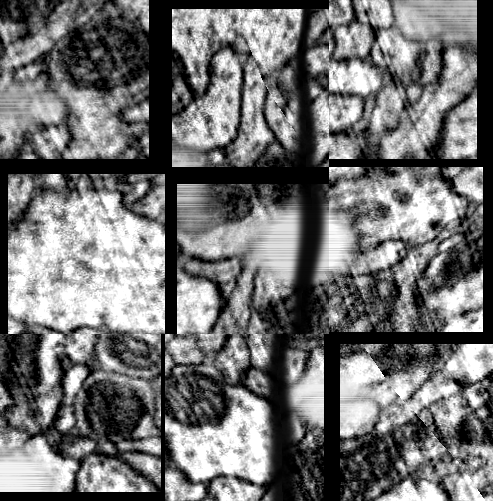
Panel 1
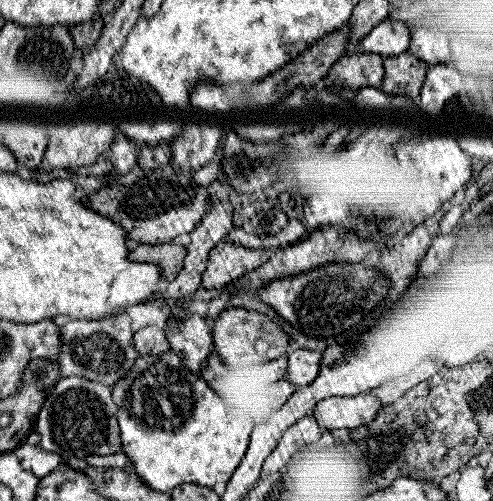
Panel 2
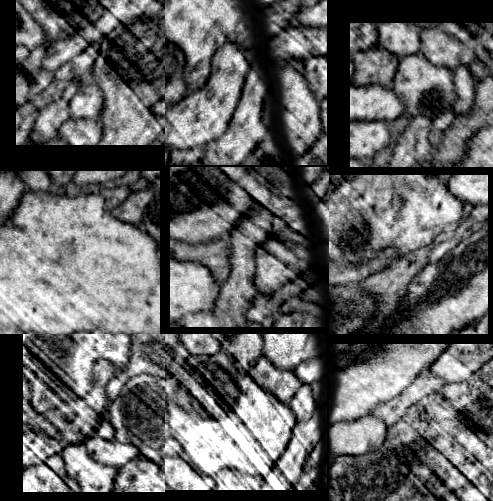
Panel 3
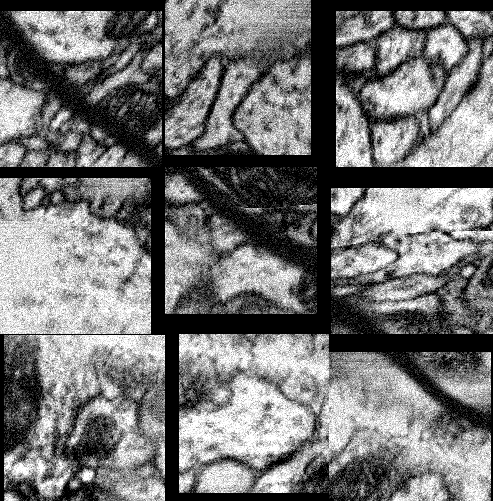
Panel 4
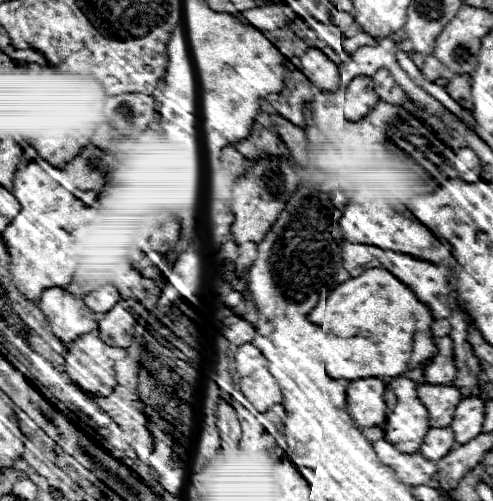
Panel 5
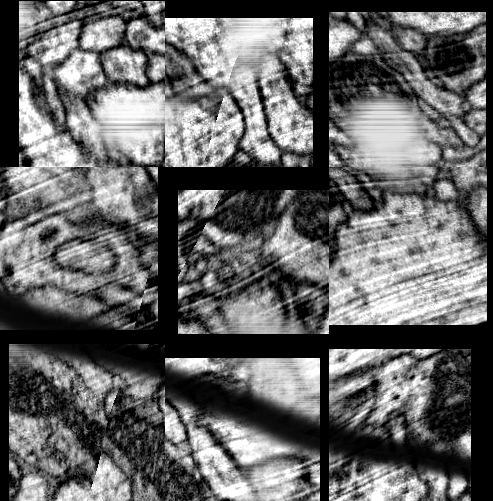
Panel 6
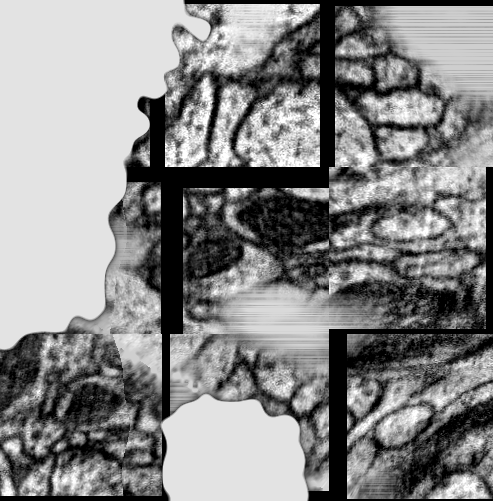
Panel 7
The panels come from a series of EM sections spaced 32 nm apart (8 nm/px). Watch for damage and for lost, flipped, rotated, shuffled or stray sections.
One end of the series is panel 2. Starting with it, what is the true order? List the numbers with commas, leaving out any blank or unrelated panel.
2, 3, 1, 6, 7, 4, 5

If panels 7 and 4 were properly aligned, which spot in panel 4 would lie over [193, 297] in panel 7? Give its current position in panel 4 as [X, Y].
[144, 230]

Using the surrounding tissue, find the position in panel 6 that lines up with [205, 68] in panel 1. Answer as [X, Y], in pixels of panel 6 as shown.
[296, 78]

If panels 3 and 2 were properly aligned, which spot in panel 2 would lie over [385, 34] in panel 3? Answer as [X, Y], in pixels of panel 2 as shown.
[414, 39]

